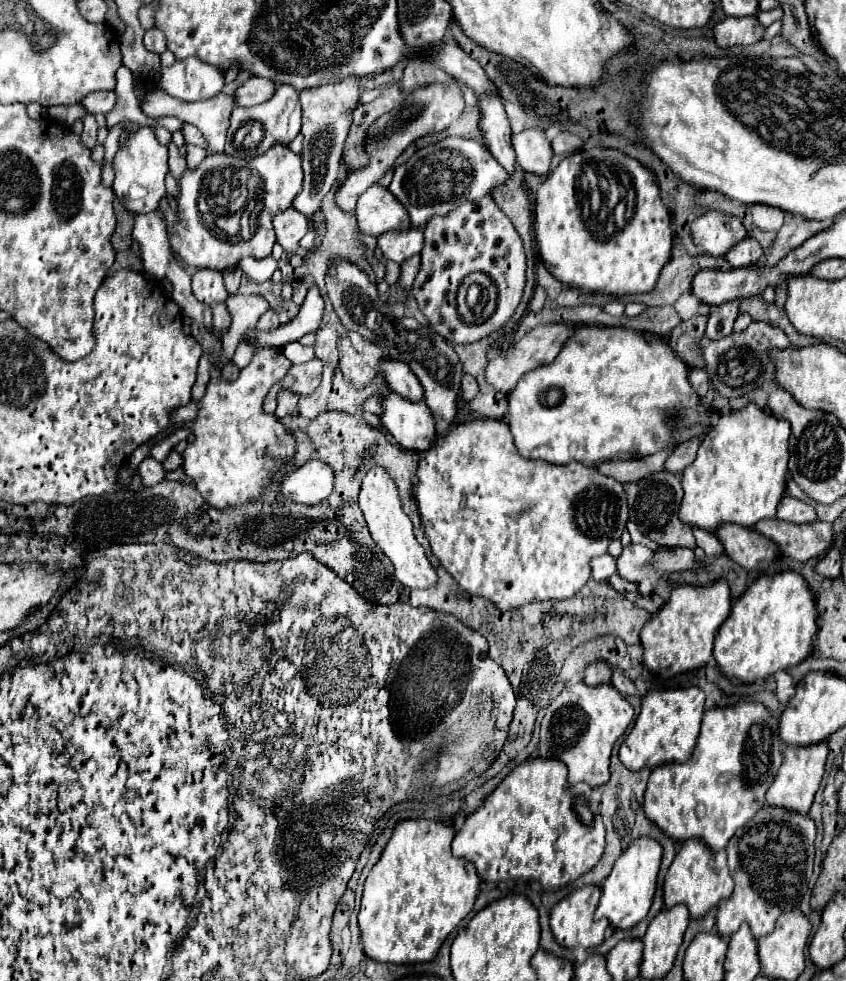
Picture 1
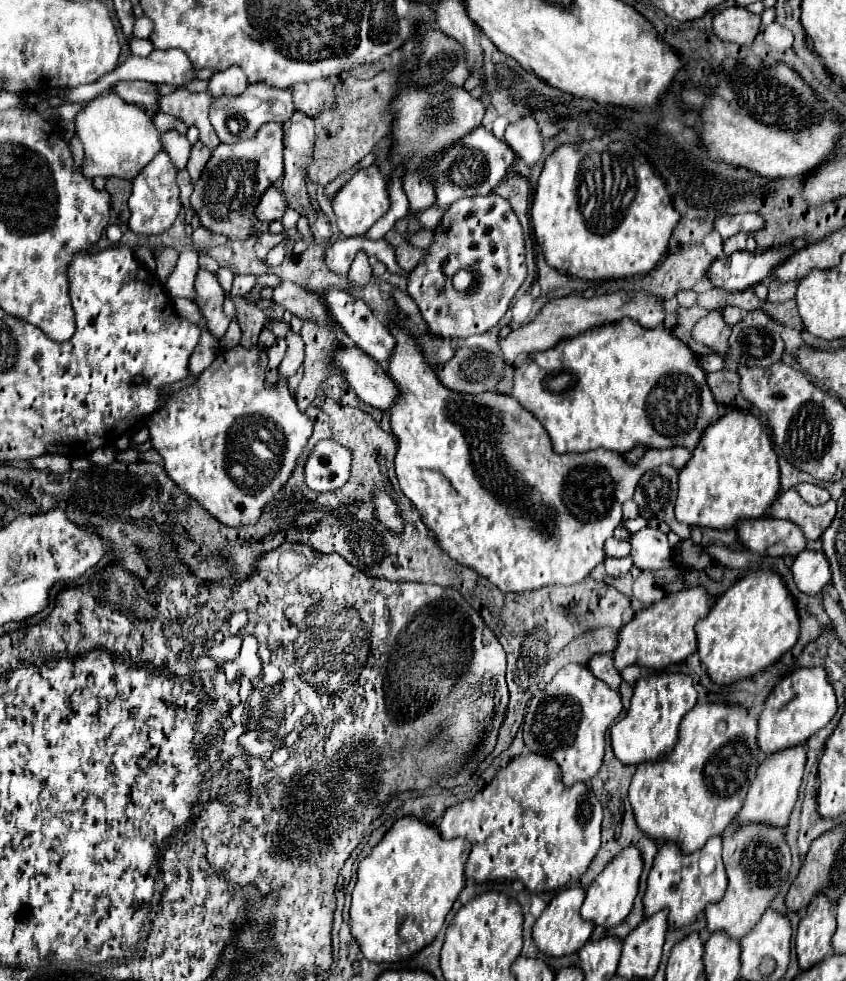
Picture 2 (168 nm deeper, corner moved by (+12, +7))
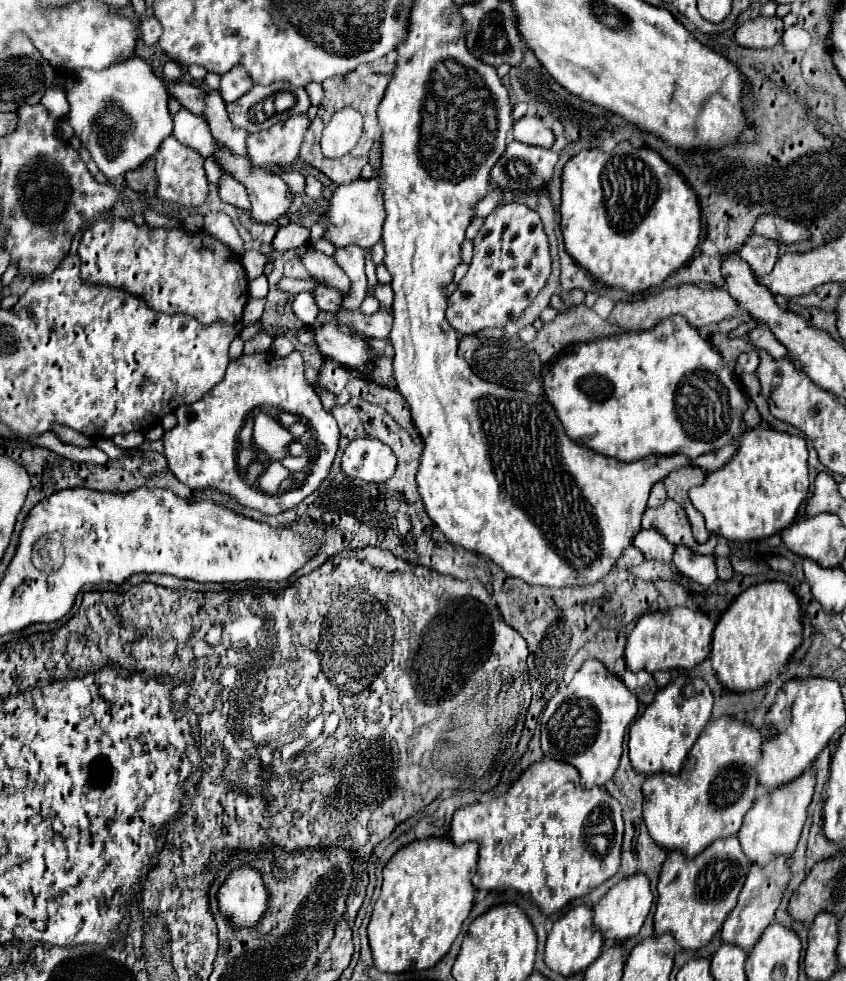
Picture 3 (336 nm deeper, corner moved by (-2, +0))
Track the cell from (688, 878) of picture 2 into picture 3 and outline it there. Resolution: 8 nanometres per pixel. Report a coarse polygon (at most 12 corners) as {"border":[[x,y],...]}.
{"border":[[736,837],[670,851],[654,933],[702,949],[736,907],[748,859]]}

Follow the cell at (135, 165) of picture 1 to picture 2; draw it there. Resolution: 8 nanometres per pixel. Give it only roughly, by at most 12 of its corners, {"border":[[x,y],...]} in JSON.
{"border":[[104,92],[76,116],[88,178],[132,180],[162,150],[136,104]]}

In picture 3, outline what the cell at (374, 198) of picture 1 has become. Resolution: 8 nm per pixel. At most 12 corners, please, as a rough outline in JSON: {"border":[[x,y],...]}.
{"border":[[380,181],[326,197],[324,237],[370,249],[386,219]]}

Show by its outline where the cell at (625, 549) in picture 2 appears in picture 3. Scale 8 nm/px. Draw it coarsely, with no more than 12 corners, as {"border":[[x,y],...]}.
{"border":[[640,529],[634,545],[648,557],[670,561],[676,545],[656,529]]}

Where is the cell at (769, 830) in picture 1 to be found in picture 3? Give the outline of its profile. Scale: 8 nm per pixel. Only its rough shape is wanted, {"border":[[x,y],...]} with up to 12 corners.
{"border":[[786,857],[752,865],[722,941],[754,949],[790,881]]}

